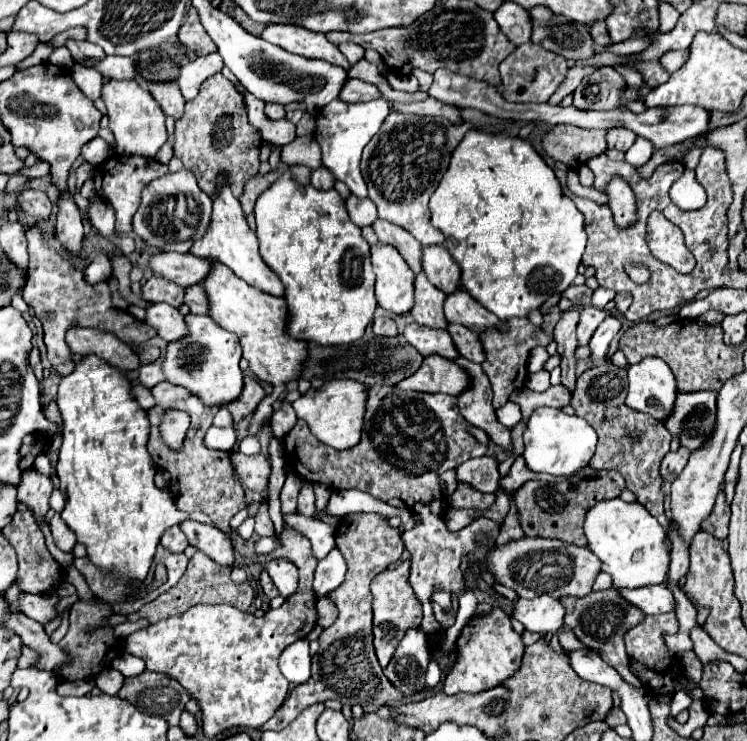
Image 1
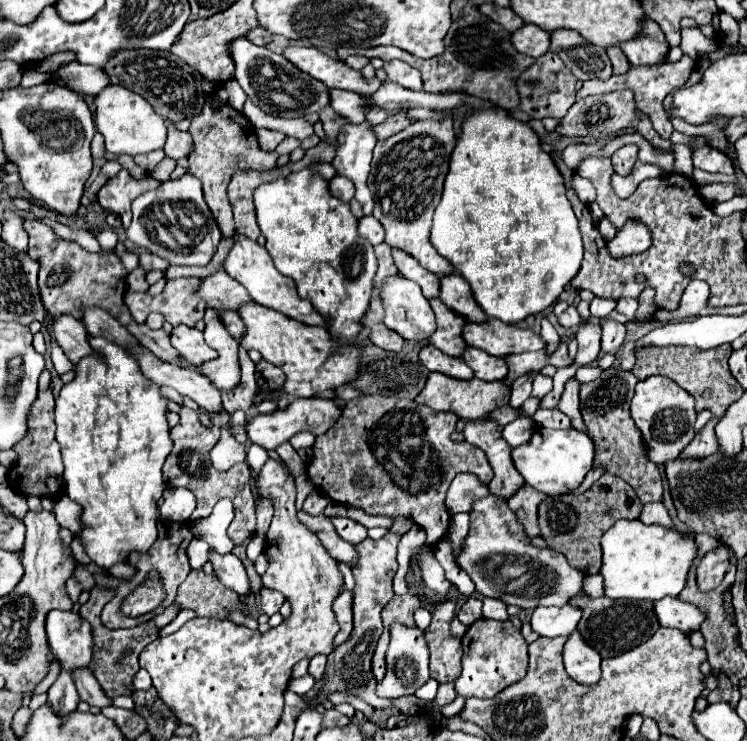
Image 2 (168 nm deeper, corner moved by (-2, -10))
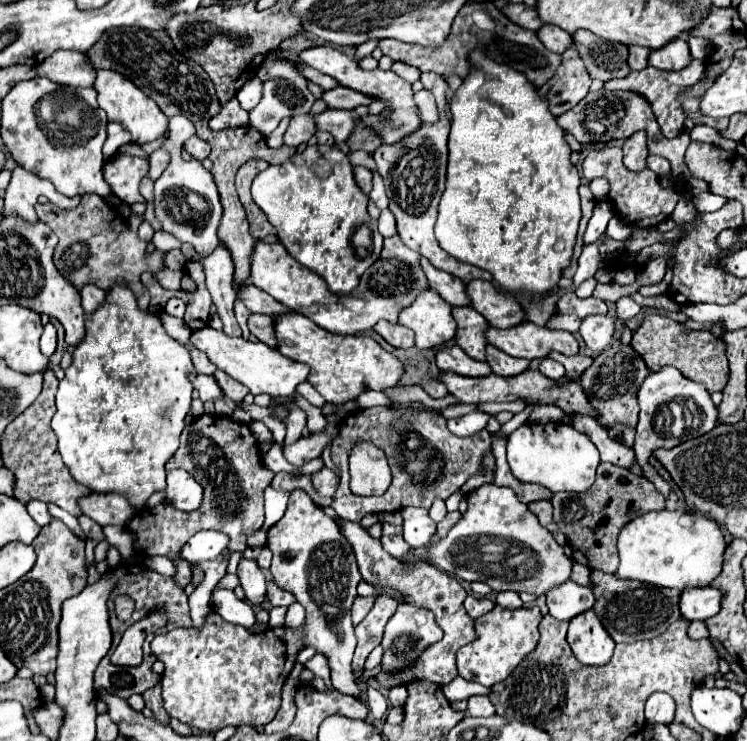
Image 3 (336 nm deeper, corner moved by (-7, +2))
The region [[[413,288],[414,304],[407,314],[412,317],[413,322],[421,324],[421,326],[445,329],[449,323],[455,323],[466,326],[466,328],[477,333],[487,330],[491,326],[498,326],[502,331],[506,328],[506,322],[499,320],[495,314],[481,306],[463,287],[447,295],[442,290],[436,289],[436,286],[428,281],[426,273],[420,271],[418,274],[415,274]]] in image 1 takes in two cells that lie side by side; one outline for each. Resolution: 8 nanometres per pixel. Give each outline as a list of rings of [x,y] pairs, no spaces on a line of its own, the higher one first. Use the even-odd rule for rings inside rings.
[[[423,271],[415,274],[413,288],[414,304],[407,313],[412,317],[413,322],[436,329],[447,328],[449,323],[443,312],[443,303],[447,294],[436,289],[436,286],[428,281],[426,273]]]
[[[463,287],[446,295],[443,312],[448,323],[461,324],[477,333],[491,326],[498,326],[502,331],[506,328],[506,322],[481,306]]]

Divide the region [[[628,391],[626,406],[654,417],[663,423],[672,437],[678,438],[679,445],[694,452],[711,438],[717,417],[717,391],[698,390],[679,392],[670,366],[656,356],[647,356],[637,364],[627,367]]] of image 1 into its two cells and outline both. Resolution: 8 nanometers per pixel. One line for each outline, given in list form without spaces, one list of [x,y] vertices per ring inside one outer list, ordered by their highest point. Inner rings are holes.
[[[647,356],[627,367],[626,406],[663,423],[675,405],[678,387],[670,366],[656,356]]]
[[[715,390],[677,391],[672,413],[664,419],[663,426],[670,431],[672,437],[680,440],[681,447],[694,452],[711,438],[716,424],[717,397],[718,394]]]

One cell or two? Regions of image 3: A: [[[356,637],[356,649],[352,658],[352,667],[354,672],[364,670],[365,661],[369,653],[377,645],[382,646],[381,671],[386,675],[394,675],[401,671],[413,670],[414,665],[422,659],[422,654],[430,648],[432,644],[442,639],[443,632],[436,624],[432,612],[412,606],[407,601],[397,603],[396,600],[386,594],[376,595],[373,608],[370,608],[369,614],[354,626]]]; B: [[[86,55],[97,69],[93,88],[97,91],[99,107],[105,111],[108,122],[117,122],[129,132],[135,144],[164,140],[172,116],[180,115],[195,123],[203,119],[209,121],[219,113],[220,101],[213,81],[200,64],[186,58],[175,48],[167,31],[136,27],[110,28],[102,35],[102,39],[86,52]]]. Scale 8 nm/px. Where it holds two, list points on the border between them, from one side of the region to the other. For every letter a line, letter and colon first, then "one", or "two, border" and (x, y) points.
A: two, border (398, 603), (395, 611), (386, 621), (380, 644)
B: two, border (97, 69), (110, 69), (125, 75), (150, 97), (169, 119)

